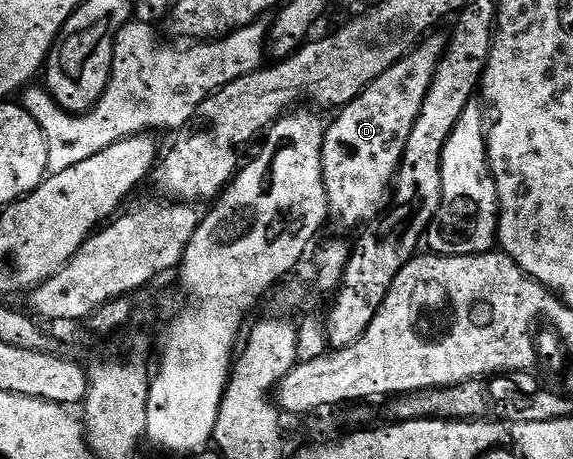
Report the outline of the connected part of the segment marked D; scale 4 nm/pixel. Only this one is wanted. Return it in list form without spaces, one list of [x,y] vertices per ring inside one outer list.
[[[438,33],[430,34],[404,56],[399,62],[392,66],[387,73],[383,73],[377,78],[371,86],[368,87],[359,98],[355,98],[347,106],[343,107],[336,115],[337,119],[328,124],[325,130],[324,145],[321,150],[321,160],[323,161],[324,185],[329,201],[329,213],[332,222],[336,222],[341,229],[353,229],[369,221],[374,222],[387,208],[391,201],[391,186],[396,182],[398,169],[401,167],[403,153],[406,152],[407,141],[410,140],[411,131],[415,127],[415,121],[418,120],[419,113],[423,107],[423,101],[426,100],[427,91],[430,88],[431,81],[435,75],[435,69],[438,67],[447,46],[446,36]]]

